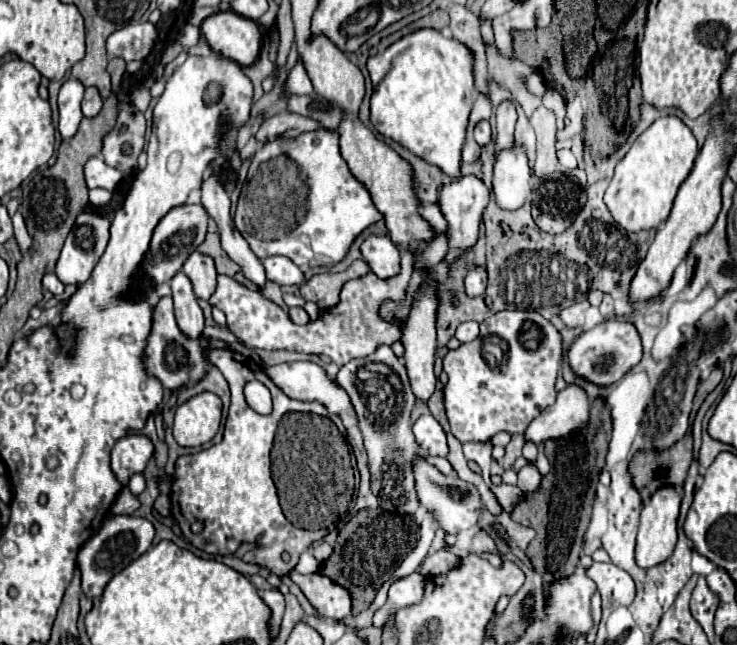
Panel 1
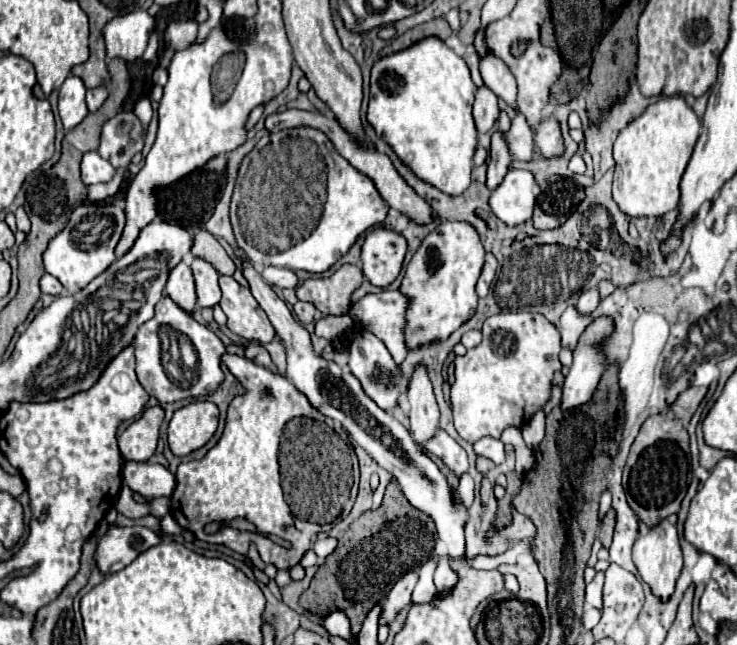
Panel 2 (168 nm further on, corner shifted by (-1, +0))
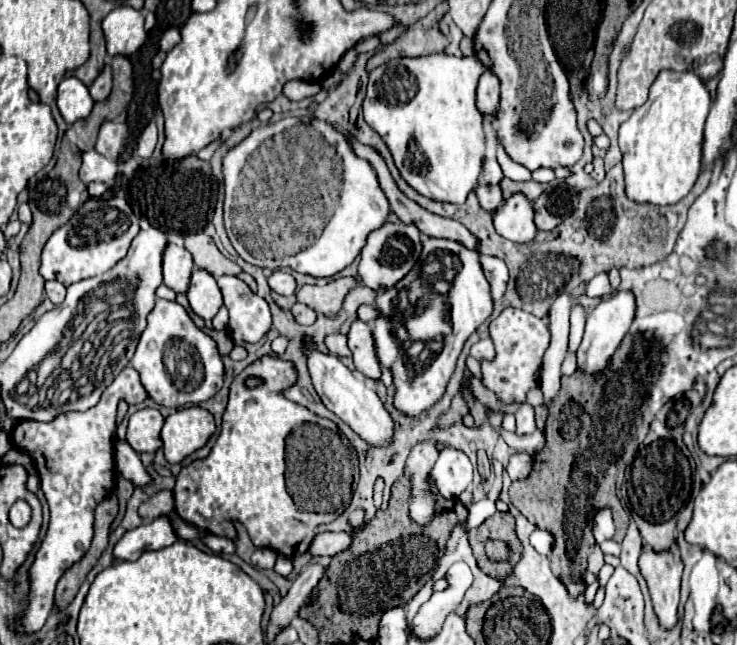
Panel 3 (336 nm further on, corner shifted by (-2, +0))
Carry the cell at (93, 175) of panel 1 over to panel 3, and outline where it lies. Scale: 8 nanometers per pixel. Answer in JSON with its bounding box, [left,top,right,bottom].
[80,150,116,184]

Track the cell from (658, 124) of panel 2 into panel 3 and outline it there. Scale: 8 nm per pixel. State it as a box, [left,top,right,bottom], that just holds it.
[618,70,710,206]

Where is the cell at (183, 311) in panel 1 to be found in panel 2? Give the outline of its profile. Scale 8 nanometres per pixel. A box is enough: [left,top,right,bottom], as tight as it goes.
[165,260,197,312]

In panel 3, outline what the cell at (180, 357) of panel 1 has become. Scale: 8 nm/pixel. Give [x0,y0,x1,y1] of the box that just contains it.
[130,300,224,408]

